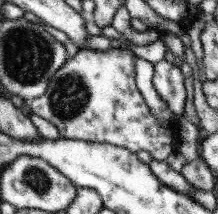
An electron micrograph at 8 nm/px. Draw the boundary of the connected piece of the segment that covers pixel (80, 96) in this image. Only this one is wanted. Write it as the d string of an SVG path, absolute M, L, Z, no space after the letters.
M126 48L79 50L52 77L48 90L30 100L31 113L54 123L63 138L108 144L133 153L147 151L152 160L163 162L175 150L175 131L173 127L166 128L150 112L135 87L135 58L138 57Z

